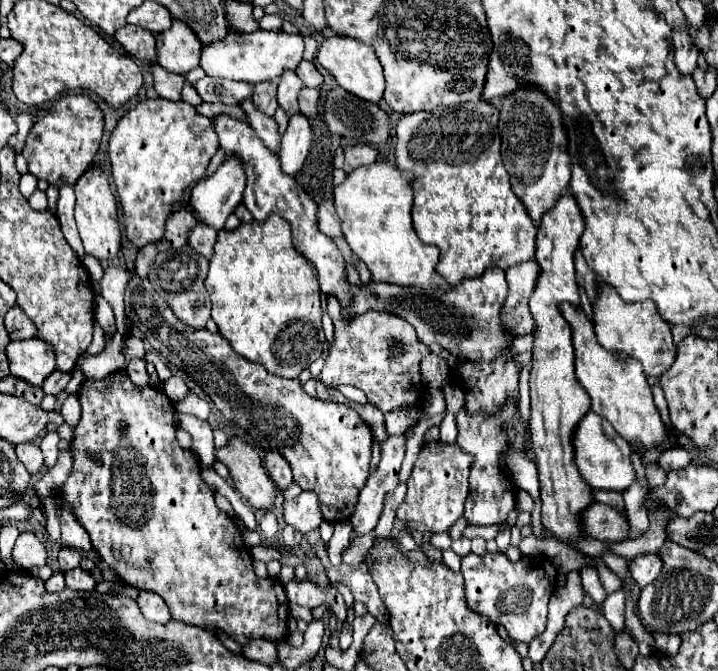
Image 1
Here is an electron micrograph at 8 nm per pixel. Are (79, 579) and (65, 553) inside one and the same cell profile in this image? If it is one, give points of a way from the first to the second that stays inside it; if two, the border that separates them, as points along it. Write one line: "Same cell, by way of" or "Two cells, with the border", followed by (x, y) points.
Two cells, with the border (64, 573), (72, 571), (74, 568), (80, 567)

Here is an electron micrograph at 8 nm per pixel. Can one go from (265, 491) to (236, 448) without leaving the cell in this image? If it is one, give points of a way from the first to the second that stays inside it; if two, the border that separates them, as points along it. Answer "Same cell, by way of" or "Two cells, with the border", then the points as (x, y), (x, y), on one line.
Same cell, by way of (266, 489)

